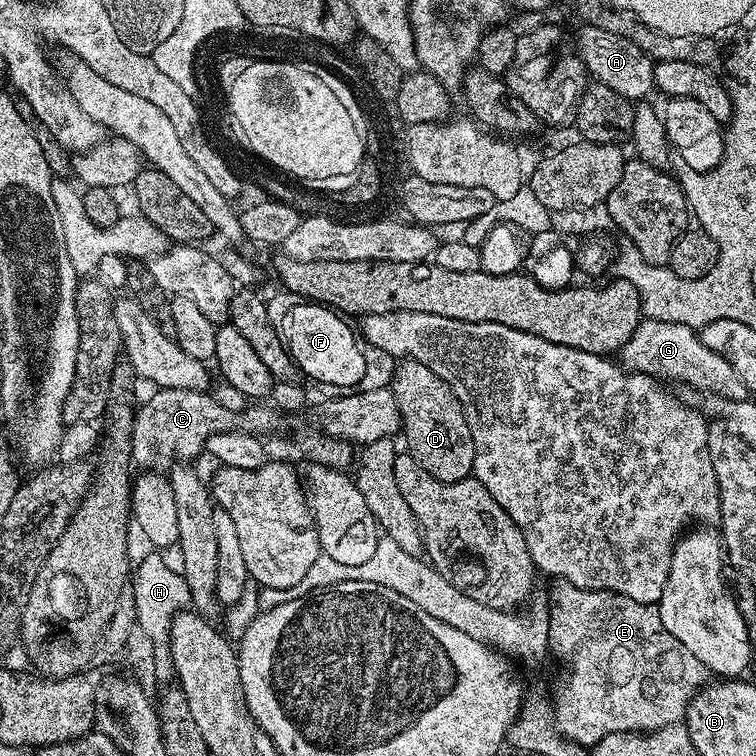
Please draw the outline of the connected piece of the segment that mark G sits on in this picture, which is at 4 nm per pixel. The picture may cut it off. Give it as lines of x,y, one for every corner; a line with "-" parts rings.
641,319
634,334
620,347
618,363
627,372
642,373
654,378
664,376
705,395
725,400
744,401
749,399
748,387
738,376
730,362
700,340
699,333
681,323
658,322

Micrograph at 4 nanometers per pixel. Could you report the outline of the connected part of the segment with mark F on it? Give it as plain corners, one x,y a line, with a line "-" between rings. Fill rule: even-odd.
301,302
294,306
294,310
290,310
290,314
286,314
286,318
282,318
280,331
284,343
305,377
312,380
318,376
328,382
346,384
354,382
360,376
362,360
358,356
358,344
363,342
364,337
347,322
349,323
341,313
326,308
323,304
311,302

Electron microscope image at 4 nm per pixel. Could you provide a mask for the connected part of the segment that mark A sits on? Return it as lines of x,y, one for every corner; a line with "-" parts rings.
584,24
581,29
581,32
574,36
574,47
581,58
584,59
584,68
587,70
589,77
595,83
610,86
610,90
622,94
622,98
633,102
647,101
648,95
653,95
656,86
654,82
656,64
652,57
647,56
642,50
638,50
638,46
634,46
634,42
630,42
630,38
622,38
619,34
610,34
610,30
602,30
593,24

